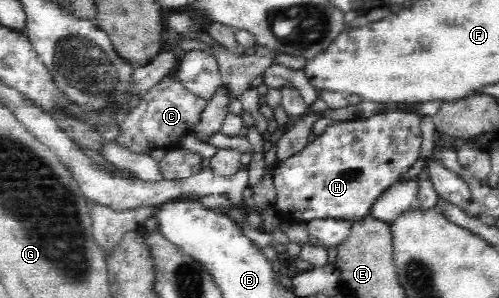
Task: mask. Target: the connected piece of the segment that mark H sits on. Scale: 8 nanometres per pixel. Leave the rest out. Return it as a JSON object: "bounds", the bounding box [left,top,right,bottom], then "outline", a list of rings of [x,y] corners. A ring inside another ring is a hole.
{"bounds":[272,110,423,223],"outline":[[[385,110],[379,112],[371,117],[363,119],[352,119],[341,122],[340,124],[330,124],[330,128],[326,128],[326,131],[317,137],[313,142],[308,142],[305,148],[294,154],[291,158],[287,160],[280,161],[276,170],[272,173],[272,181],[275,189],[275,204],[274,208],[276,211],[283,215],[288,214],[292,216],[296,221],[310,222],[314,219],[325,219],[325,218],[335,218],[336,220],[351,220],[356,223],[361,219],[367,218],[368,212],[370,212],[371,204],[374,205],[374,199],[378,199],[390,186],[399,182],[401,174],[407,172],[419,159],[421,152],[421,145],[423,142],[423,133],[420,129],[420,116],[415,112],[410,112],[408,110]]]}

